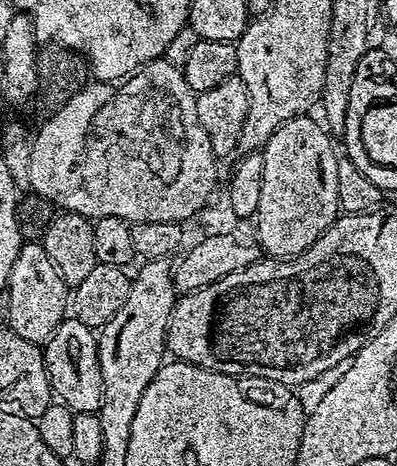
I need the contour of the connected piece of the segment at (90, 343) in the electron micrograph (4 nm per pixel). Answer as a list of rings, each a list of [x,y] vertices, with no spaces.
[[[72,316],[55,328],[48,342],[44,343],[45,367],[49,387],[60,401],[74,414],[95,414],[100,411],[103,400],[103,376],[97,355],[97,334],[87,324],[79,324]]]

